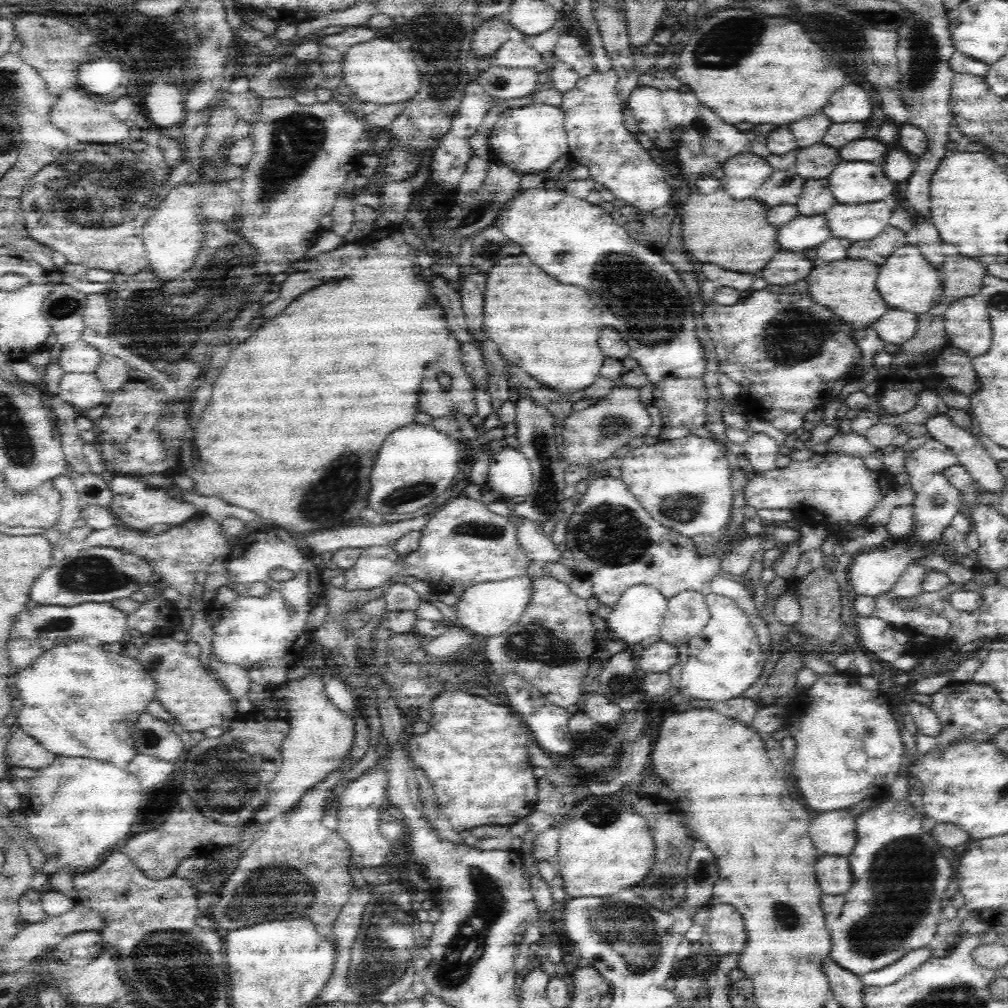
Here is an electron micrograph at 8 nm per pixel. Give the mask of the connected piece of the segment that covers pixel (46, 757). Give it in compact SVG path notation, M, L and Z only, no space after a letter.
M13 726L8 736L6 754L10 758L10 766L34 770L50 766L57 757L55 754L50 754L35 738L16 726Z

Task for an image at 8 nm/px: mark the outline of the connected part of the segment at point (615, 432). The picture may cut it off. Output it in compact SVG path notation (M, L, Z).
M614 380L608 396L600 398L586 410L574 413L562 426L564 452L562 459L566 465L596 465L614 457L616 450L627 446L630 440L642 437L650 430L651 417L640 401L640 390Z

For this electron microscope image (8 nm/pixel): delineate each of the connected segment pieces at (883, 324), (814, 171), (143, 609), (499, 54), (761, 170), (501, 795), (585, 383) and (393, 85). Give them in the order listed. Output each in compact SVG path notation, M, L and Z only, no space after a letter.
M888 310L873 327L885 343L903 345L914 338L918 321L916 313Z
M810 146L798 154L796 160L796 172L802 178L828 178L834 166L840 164L840 150L828 148L828 146Z
M160 580L153 584L156 597L147 597L147 601L140 602L140 606L127 614L127 628L141 632L144 637L168 637L179 626L180 618L178 609L162 596L164 583Z
M508 40L495 54L496 65L504 68L536 68L545 57L540 55L528 42Z
M738 154L724 162L721 188L734 200L746 200L756 194L756 190L770 178L770 164L756 154Z
M465 689L441 692L436 698L431 700L430 706L432 708L432 717L430 721L428 721L428 730L423 734L408 732L405 748L409 752L412 764L415 767L422 768L423 772L428 772L428 774L425 775L434 789L434 794L436 794L438 804L440 804L440 810L444 810L446 818L450 818L452 828L456 830L456 832L461 833L462 831L469 832L472 828L476 828L476 826L511 825L516 824L519 820L524 821L524 818L535 810L537 798L537 778L534 777L534 772L532 771L534 766L530 763L530 755L528 754L528 748L526 748L530 742L533 742L533 736L530 729L528 729L528 725L524 724L520 716L512 712L510 708L492 704L492 702L488 702L486 698L482 698L481 695L471 695Z
M508 256L500 260L488 272L486 284L486 308L484 308L484 334L496 340L498 352L511 366L522 370L544 387L548 386L560 395L572 395L592 386L600 376L604 364L604 354L598 348L598 334L604 328L598 316L598 308L590 302L588 294L578 286L566 286L550 278L538 266L530 262L528 256Z
M372 40L352 46L342 59L341 79L350 88L356 103L374 102L382 104L400 104L408 102L418 94L420 72L416 68L414 54L402 52L396 42L390 40Z

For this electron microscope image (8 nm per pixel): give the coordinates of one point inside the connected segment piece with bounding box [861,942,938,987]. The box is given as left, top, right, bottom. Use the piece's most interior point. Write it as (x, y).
(884, 976)

